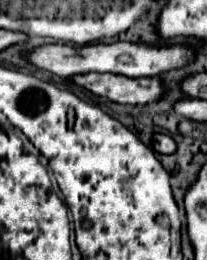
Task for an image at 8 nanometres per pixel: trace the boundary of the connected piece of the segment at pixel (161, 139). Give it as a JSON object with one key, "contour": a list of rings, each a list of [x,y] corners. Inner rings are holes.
{"contour":[[[153,134],[153,150],[159,154],[175,152],[175,142],[167,134]]]}

